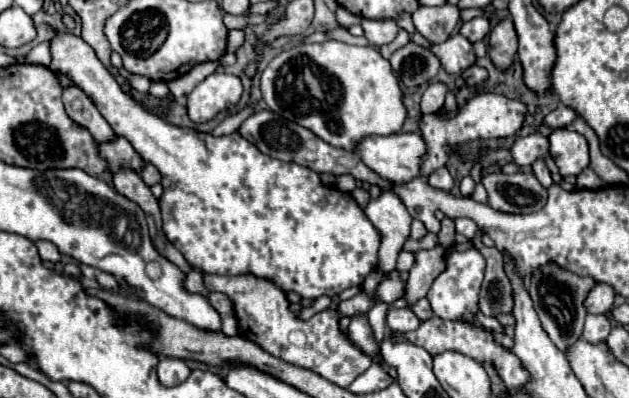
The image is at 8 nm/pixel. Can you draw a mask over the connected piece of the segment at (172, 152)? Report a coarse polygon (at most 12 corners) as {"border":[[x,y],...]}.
{"border":[[73,32],[53,72],[161,172],[163,230],[207,274],[303,298],[363,284],[351,194],[149,114]]}

